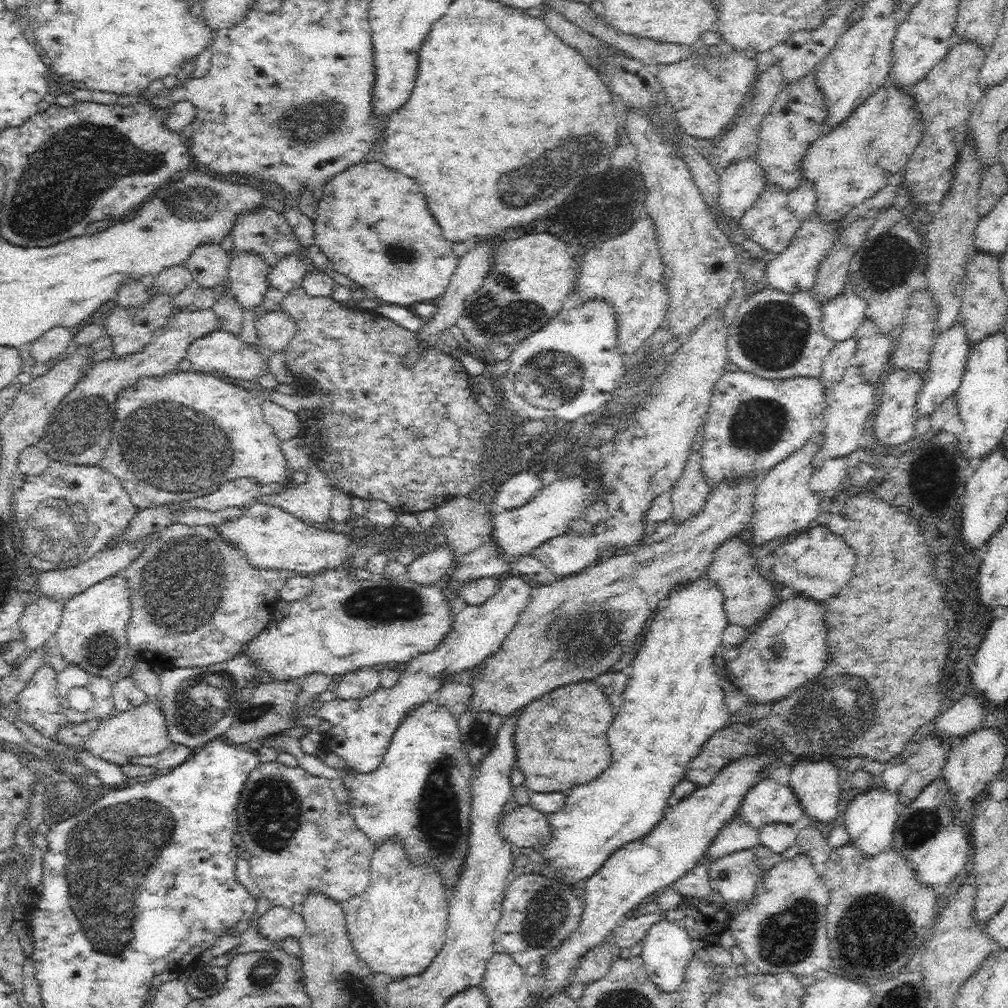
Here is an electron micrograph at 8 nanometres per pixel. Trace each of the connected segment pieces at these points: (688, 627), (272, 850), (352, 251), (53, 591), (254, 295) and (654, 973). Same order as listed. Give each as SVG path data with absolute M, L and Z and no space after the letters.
M701 573L701 576L689 578L688 581L682 581L680 584L674 584L672 588L664 594L660 604L660 608L656 610L656 614L652 616L652 622L648 626L648 632L636 652L636 658L632 662L632 678L624 690L624 710L618 712L614 724L610 726L608 730L608 744L612 748L612 758L610 758L610 766L604 774L600 774L600 778L596 778L592 784L586 784L586 786L578 786L570 792L568 796L568 806L564 810L560 810L560 813L554 813L549 815L549 819L554 829L554 840L552 844L548 846L548 850L543 853L545 858L550 860L550 863L555 865L559 872L558 874L565 875L565 880L568 880L576 888L579 887L579 883L586 877L590 876L592 872L596 872L597 868L612 854L616 852L622 846L633 842L634 840L639 840L646 834L649 834L662 820L662 812L667 804L668 799L672 795L674 786L680 782L680 780L685 779L685 769L688 760L692 756L696 756L696 752L700 750L700 746L704 744L716 730L724 728L726 725L730 725L728 718L728 711L724 708L724 703L722 702L722 687L719 683L719 676L716 673L716 652L722 644L722 634L724 634L724 629L729 625L729 620L727 617L727 612L725 611L725 594L722 588L720 588L719 582L716 578L712 578L710 573Z
M277 761L262 762L251 770L239 792L235 832L242 836L243 850L250 854L250 879L273 906L292 909L296 904L304 904L310 895L322 895L343 907L368 888L369 864L377 846L356 826L352 815L340 812L328 779L308 773L301 764L288 766Z
M364 160L336 175L321 188L321 192L317 216L313 221L313 244L327 256L330 268L351 278L354 285L362 287L372 299L383 300L390 305L409 304L413 307L420 300L438 300L449 284L458 256L436 220L428 216L420 186L410 176L388 168L380 160Z
M142 542L142 544L138 543L131 547L124 547L124 545L122 545L121 547L109 551L100 550L94 553L88 560L80 562L80 564L72 565L68 568L56 568L46 572L40 572L37 581L38 593L42 594L40 598L54 602L63 602L84 592L90 588L92 584L103 580L106 576L110 576L112 572L123 571L124 568L132 562L133 558L136 557L136 554L140 552L144 543L145 542Z
M240 250L237 257L230 261L230 293L240 301L243 308L264 304L269 266L265 255L255 250Z
M656 922L648 930L640 942L641 957L645 965L645 973L654 988L660 993L676 993L683 986L685 975L690 971L690 963L699 946L683 922Z

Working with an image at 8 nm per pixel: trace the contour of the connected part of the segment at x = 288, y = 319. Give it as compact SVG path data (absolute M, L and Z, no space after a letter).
M283 309L266 312L255 323L258 340L271 352L284 352L296 335L298 321Z

